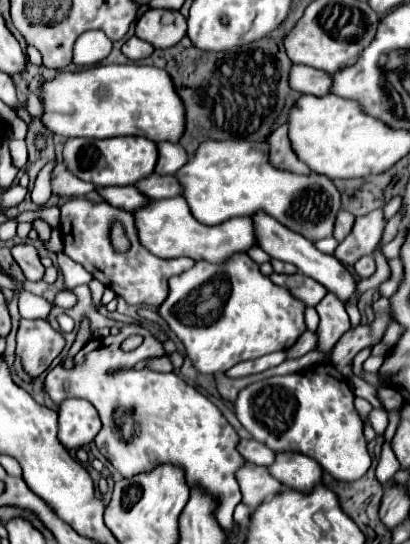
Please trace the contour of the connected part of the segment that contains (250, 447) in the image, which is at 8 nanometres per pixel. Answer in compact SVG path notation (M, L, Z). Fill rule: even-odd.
M239 440L237 444L239 454L257 466L269 466L269 462L273 462L273 450L269 450L265 444L257 442L257 440Z

